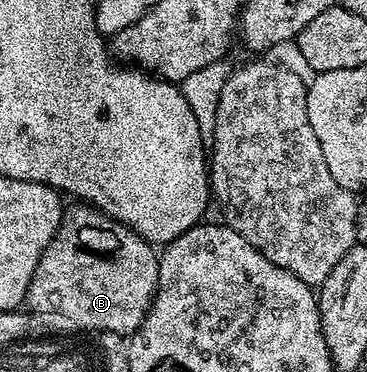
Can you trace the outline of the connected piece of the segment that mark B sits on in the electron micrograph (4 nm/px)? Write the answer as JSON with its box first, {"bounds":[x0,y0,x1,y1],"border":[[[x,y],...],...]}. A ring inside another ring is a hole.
{"bounds":[25,202,159,334],"border":[[[85,202],[71,204],[74,205],[71,208],[69,205],[63,211],[54,237],[36,266],[32,282],[26,291],[25,307],[32,312],[55,311],[78,320],[78,325],[113,328],[132,334],[144,322],[146,312],[154,300],[154,291],[158,288],[159,253],[155,245],[120,221],[113,220],[99,208]]]}

